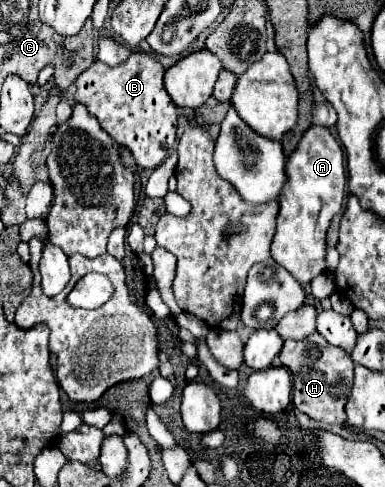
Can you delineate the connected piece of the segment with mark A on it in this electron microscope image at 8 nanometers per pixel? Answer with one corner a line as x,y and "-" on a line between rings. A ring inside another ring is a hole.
309,127
285,163
287,183
279,195
277,233
271,257
285,267
299,283
309,283
325,271
325,233
331,219
343,207
345,163
343,151
327,127

